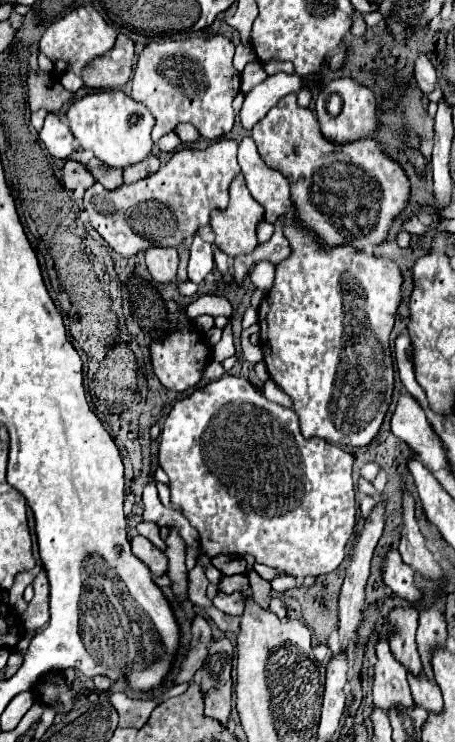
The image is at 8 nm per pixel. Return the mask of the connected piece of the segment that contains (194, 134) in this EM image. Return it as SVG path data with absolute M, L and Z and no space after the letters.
M180 123L176 129L174 129L174 133L178 135L178 139L182 141L182 143L192 143L192 139L196 141L200 135L198 135L198 131L190 125L190 123Z

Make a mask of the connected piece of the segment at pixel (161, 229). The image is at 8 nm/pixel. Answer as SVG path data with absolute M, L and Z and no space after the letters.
M222 139L206 149L182 149L162 165L154 175L138 183L122 185L122 189L106 191L102 185L92 185L84 195L84 209L90 215L92 227L120 255L132 257L150 245L172 245L192 237L200 225L208 225L214 209L228 205L228 185L240 173L236 159L238 145Z

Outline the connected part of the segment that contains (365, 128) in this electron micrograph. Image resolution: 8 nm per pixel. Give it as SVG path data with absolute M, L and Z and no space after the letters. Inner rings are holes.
M338 77L338 79L332 79L328 81L326 85L320 87L320 91L316 93L316 101L314 101L314 107L316 107L316 115L318 115L318 121L320 121L320 131L324 137L328 139L342 139L342 143L352 143L352 141L358 141L358 139L364 139L368 135L372 135L376 129L378 129L378 123L376 123L376 99L374 99L374 93L356 83L354 79L350 77ZM336 93L342 97L342 111L338 115L330 115L326 111L326 105L328 105L328 97Z

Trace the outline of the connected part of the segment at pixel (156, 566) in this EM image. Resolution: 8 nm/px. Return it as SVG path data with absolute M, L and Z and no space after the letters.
M136 537L132 541L132 553L152 571L152 575L160 577L168 571L168 561L160 549L156 549L148 539Z

